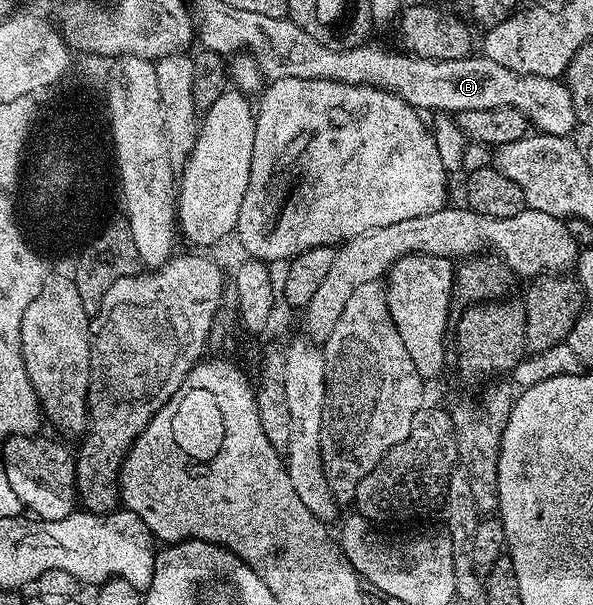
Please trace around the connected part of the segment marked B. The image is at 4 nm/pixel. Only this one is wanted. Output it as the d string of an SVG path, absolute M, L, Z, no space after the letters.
M242 16L246 40L254 44L251 56L262 56L259 67L263 77L308 78L309 80L344 80L351 84L368 84L394 92L404 102L419 110L431 108L434 114L457 114L468 110L515 108L547 136L569 137L576 128L572 94L561 79L552 76L520 76L481 54L455 60L423 60L413 54L385 52L382 48L363 46L352 50L328 50L312 34L304 34L296 22L286 16L262 20L258 16Z

